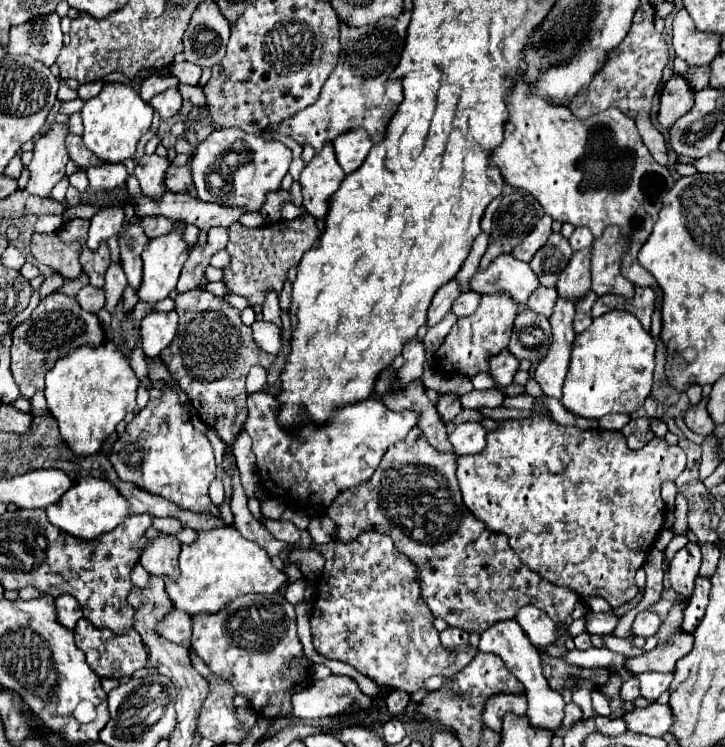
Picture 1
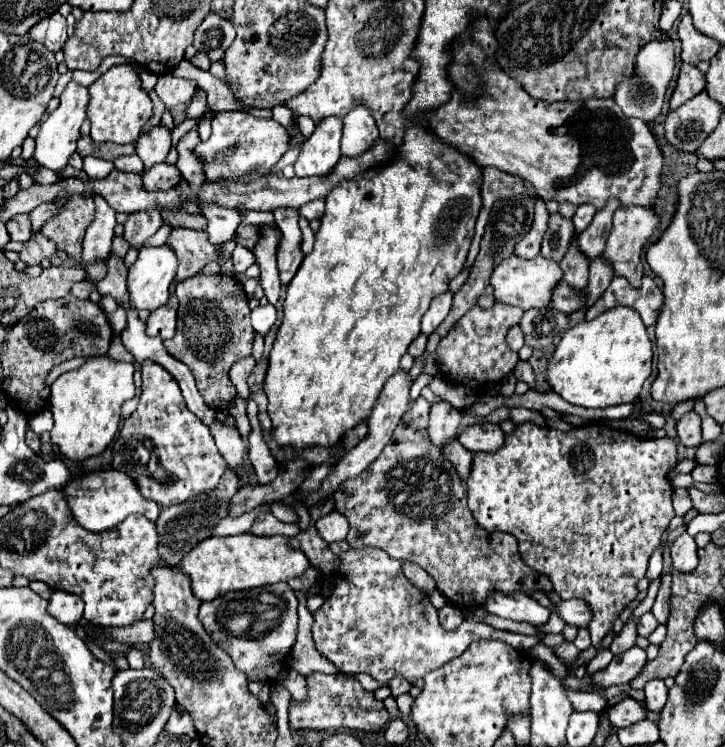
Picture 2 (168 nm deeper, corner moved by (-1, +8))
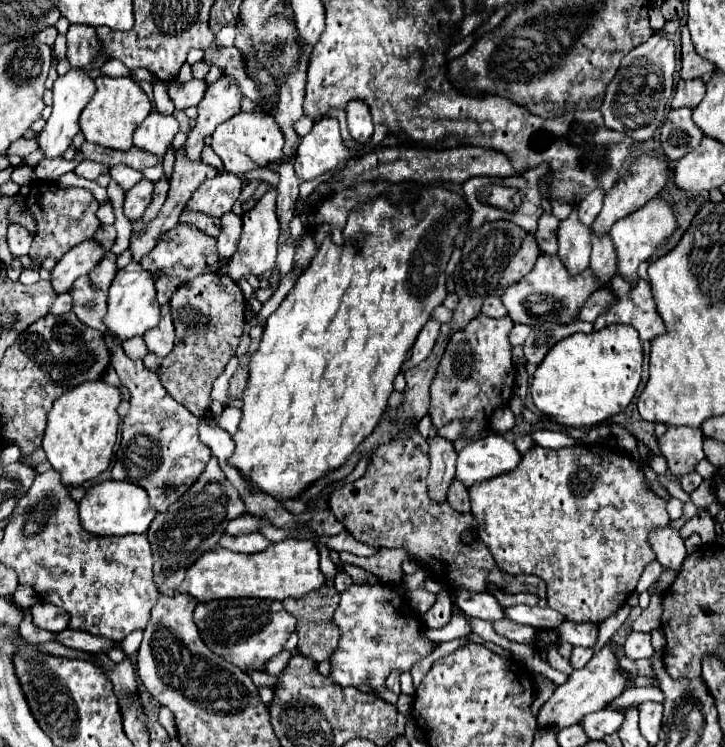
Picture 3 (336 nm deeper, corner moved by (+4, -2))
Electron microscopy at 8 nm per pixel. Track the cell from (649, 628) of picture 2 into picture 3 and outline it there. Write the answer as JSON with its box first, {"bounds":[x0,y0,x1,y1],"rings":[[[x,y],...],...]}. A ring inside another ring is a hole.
{"bounds":[625,632,653,660],"rings":[[[631,632],[627,642],[625,642],[625,656],[631,660],[637,658],[651,658],[653,656],[653,646],[651,646],[651,636],[643,632]]]}

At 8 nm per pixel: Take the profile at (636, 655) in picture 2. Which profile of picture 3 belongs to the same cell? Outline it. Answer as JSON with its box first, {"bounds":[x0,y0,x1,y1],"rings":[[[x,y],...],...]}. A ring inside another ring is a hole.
{"bounds":[537,644,625,730],"rings":[[[605,644],[583,670],[575,670],[565,684],[561,684],[555,694],[543,704],[543,708],[537,714],[537,726],[547,726],[547,722],[555,722],[555,730],[563,730],[571,724],[577,724],[585,714],[597,712],[607,702],[613,702],[623,690],[625,690],[625,676],[621,676],[615,670],[615,654],[609,644]]]}

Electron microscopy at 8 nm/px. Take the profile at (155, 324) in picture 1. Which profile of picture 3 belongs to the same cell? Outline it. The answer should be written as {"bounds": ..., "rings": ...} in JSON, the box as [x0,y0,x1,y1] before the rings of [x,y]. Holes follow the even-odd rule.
{"bounds":[145,304,175,356],"rings":[[[169,304],[161,306],[161,322],[159,326],[151,328],[145,332],[145,344],[149,348],[149,352],[157,354],[157,356],[167,356],[173,350],[173,342],[175,342],[175,328],[173,328],[173,320],[171,320],[171,312],[169,312]]]}

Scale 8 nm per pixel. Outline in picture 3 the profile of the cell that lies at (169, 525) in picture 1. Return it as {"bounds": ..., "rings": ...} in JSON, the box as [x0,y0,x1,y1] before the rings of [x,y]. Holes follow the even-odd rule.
{"bounds":[79,480,157,536],"rings":[[[109,480],[87,490],[87,496],[79,504],[81,524],[87,532],[97,536],[125,536],[125,534],[145,534],[147,526],[153,522],[157,510],[149,504],[147,492],[131,482]]]}

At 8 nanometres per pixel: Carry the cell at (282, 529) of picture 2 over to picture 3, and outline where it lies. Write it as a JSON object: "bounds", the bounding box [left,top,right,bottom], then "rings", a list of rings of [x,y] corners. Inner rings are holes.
{"bounds":[219,532,269,552],"rings":[[[253,532],[253,534],[247,534],[247,536],[229,536],[229,534],[223,534],[223,538],[219,540],[219,546],[225,548],[225,550],[231,550],[231,552],[261,552],[269,546],[269,540],[263,538],[259,532]]]}

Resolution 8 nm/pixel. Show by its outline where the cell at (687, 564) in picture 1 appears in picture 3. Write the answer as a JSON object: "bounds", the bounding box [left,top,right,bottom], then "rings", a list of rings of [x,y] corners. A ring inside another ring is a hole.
{"bounds":[647,526,687,570],"rings":[[[671,526],[655,528],[655,530],[651,530],[651,536],[647,540],[649,540],[649,544],[657,556],[657,562],[661,566],[671,568],[671,570],[681,570],[687,552],[685,552],[683,538],[681,538],[679,530],[671,528]]]}

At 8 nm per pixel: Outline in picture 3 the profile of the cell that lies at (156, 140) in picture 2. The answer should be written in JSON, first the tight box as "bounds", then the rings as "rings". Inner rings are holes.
{"bounds":[133,110,179,156],"rings":[[[153,110],[145,122],[135,130],[133,144],[141,150],[153,152],[157,156],[165,156],[167,146],[171,144],[173,136],[179,132],[179,122],[175,120],[173,114],[165,116]]]}

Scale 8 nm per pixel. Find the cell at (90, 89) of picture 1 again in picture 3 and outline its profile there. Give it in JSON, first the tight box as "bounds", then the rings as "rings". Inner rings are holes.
{"bounds":[37,68,95,158],"rings":[[[71,68],[65,76],[59,76],[53,84],[53,112],[47,120],[43,132],[37,136],[39,148],[47,154],[47,158],[61,156],[69,146],[73,136],[81,130],[79,128],[79,114],[95,94],[95,82],[89,76],[89,72],[83,72],[83,68]]]}

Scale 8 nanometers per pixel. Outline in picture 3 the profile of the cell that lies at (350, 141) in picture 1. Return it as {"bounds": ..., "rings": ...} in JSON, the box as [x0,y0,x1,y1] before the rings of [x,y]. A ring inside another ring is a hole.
{"bounds":[345,100,373,144],"rings":[[[351,100],[345,112],[347,112],[347,126],[349,126],[351,136],[361,144],[369,142],[373,136],[373,120],[371,120],[369,106],[365,102]]]}

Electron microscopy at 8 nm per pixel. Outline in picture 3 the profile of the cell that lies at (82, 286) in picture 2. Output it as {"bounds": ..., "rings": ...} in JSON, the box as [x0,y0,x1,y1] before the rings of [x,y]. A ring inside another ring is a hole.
{"bounds":[51,294,71,314],"rings":[[[59,294],[57,298],[55,298],[55,302],[51,304],[51,314],[67,314],[71,310],[71,294]]]}

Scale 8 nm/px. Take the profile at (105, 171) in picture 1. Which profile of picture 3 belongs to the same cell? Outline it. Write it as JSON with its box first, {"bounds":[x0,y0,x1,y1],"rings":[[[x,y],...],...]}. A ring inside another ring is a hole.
{"bounds":[109,166,143,190],"rings":[[[115,166],[115,168],[111,168],[109,170],[109,174],[111,174],[111,178],[123,188],[123,190],[129,190],[129,188],[133,188],[143,176],[141,176],[141,172],[139,170],[133,170],[133,168],[129,168],[129,166]]]}

